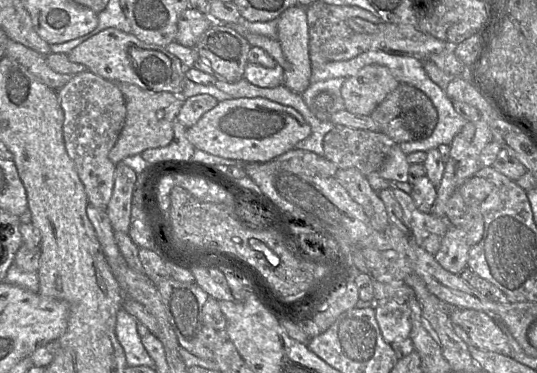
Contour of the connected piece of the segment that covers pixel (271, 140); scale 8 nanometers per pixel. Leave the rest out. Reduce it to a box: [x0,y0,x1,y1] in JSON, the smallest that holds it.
[186,97,310,163]

